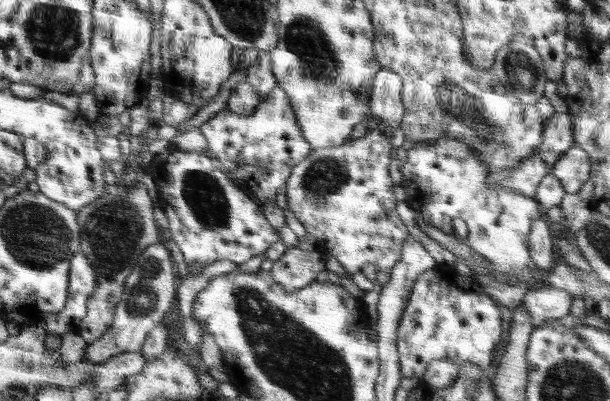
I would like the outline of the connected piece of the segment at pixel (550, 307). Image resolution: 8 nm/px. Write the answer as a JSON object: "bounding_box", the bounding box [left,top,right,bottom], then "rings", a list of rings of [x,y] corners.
{"bounding_box":[522,287,581,327],"rings":[[[544,287],[527,292],[522,301],[527,306],[531,324],[537,327],[570,315],[571,305],[575,299],[581,298],[575,298],[571,293],[561,289]]]}

